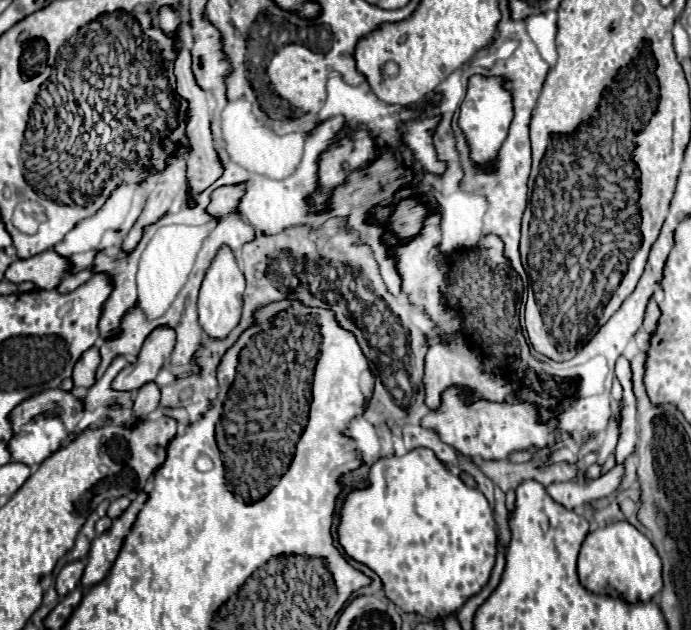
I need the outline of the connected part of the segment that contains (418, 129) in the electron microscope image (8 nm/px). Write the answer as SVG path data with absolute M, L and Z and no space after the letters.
M424 117L410 121L406 127L406 147L412 151L414 159L422 165L424 171L442 173L446 170L446 163L436 159L436 151L432 145L432 133L440 117Z

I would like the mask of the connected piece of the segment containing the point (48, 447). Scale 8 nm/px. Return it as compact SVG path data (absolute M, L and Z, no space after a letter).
M44 389L24 399L10 411L10 423L14 431L8 445L10 457L28 467L40 465L66 441L66 437L72 433L72 429L76 429L85 411L87 410L84 409L82 399L78 399L72 391L62 391L62 389Z

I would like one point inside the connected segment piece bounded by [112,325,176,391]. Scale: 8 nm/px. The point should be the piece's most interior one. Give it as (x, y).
(156, 350)

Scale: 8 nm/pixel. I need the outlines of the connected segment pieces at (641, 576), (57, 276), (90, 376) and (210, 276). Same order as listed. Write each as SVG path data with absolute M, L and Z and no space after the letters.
M618 521L588 533L578 555L578 575L582 587L592 593L620 597L628 603L650 601L660 591L660 557L648 537L628 521Z
M44 251L30 259L14 261L6 271L6 279L16 285L32 281L38 289L54 289L66 273L68 261L56 251Z
M90 347L86 349L78 363L74 365L74 373L72 373L72 379L74 387L90 388L96 382L96 370L100 365L100 351L98 347Z
M222 245L206 271L198 295L198 321L206 335L224 339L232 331L232 327L238 325L240 309L242 309L242 293L244 293L244 275L236 263L232 249Z

